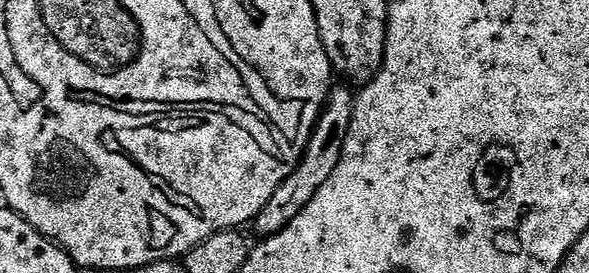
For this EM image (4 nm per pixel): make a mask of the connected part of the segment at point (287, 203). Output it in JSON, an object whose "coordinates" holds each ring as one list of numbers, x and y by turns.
{"coordinates":[[334,88,330,92,325,108,321,111,321,118,318,119,317,126,309,136,309,145,305,149,305,154,301,156,297,169,278,187,275,195,267,199,267,207,263,207,263,211,259,211,259,215,251,223,251,229,258,233,258,238,264,239,283,231,283,227,287,227,287,223,291,223,291,219,295,219,299,211,303,211,303,207,311,203,311,199,315,199,321,184,329,178,331,171,335,171,341,158,343,143,347,139,347,131,351,127,355,100,354,94,352,92,349,94,350,90,345,89]]}

